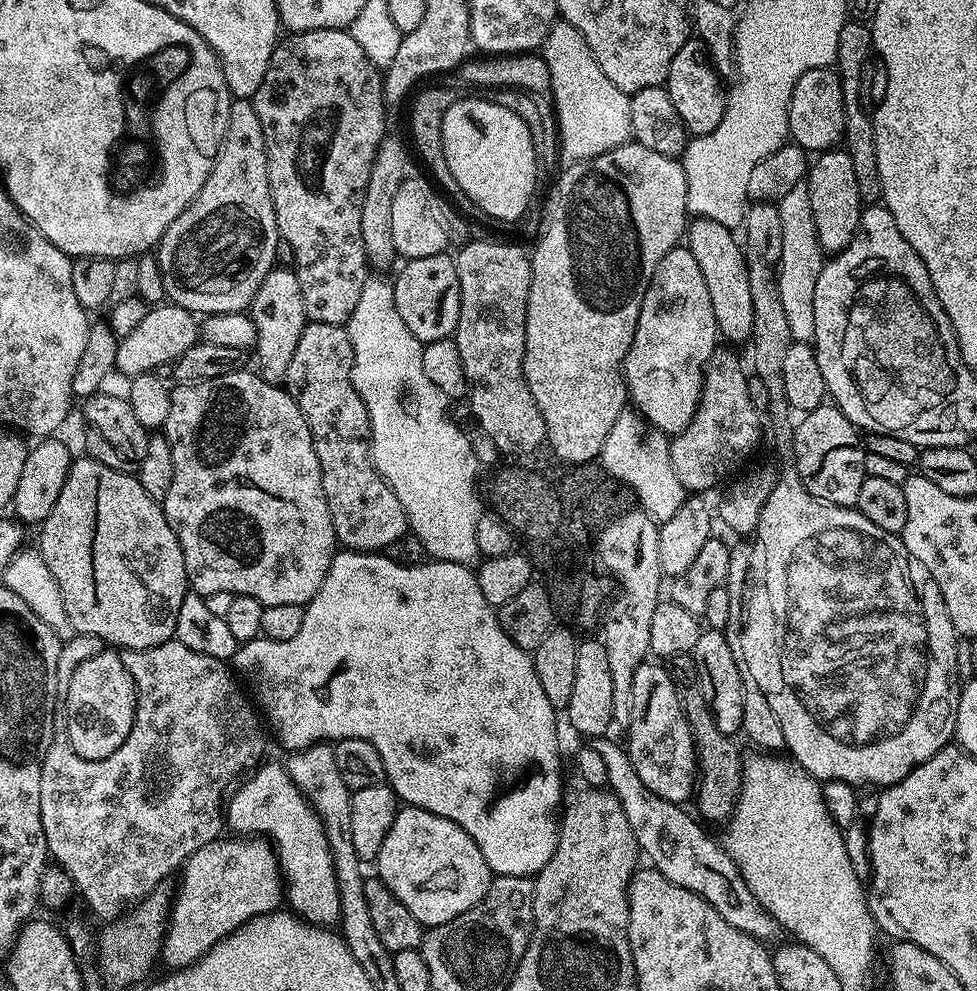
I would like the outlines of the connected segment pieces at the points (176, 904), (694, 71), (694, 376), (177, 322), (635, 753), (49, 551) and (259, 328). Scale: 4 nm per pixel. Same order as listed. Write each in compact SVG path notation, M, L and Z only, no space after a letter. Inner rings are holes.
M217 838L211 840L206 846L198 848L196 852L185 862L180 876L180 889L177 887L174 892L172 907L168 913L168 927L164 931L164 941L162 943L162 960L169 965L169 969L189 968L194 961L202 959L219 940L224 940L234 930L241 928L247 920L253 920L259 916L264 916L268 912L277 911L281 907L282 901L286 896L286 889L280 871L280 865L276 859L276 853L270 847L269 841L264 838L232 838L236 840L224 840L225 838Z
M688 39L682 46L682 50L674 54L674 62L670 62L666 89L669 102L673 104L689 137L710 134L718 126L718 122L722 122L726 88L725 85L720 85L720 80L722 80L721 73L716 71L703 39Z
M686 246L674 247L670 250L670 254L666 254L666 258L662 258L662 262L646 290L644 301L642 302L642 310L638 314L638 326L634 330L634 342L624 359L624 385L628 387L628 399L631 407L655 431L663 432L666 437L671 438L678 436L682 430L686 430L690 426L690 422L696 413L696 408L700 404L700 395L704 389L704 373L708 370L708 364L712 361L712 355L718 350L716 340L718 341L718 333L716 331L716 319L714 318L714 306L710 306L710 293L706 290L706 278L702 278L702 269L699 268L694 254L690 254L690 250Z
M165 302L149 307L146 318L142 318L142 322L138 322L130 334L119 337L115 371L121 372L125 378L131 378L143 372L156 372L163 364L171 365L201 339L200 326L197 313L177 304Z
M645 662L638 666L638 670L634 670L634 710L632 722L626 729L626 749L638 772L638 778L642 778L642 782L659 798L668 799L678 805L683 805L686 802L684 800L693 799L698 783L696 744L692 741L692 731L684 707L680 705L680 695L663 663Z
M84 454L73 459L66 486L54 502L54 510L39 525L38 547L50 574L62 590L66 618L77 634L93 636L116 650L153 648L176 634L178 610L190 591L182 546L166 518L161 501L142 490L142 482L130 472L119 472Z
M273 266L266 278L262 278L262 286L258 286L258 294L254 294L250 309L256 327L254 355L264 367L263 375L273 382L283 381L287 377L290 358L294 358L294 350L298 347L298 338L302 338L302 330L309 323L295 271L291 267L280 267Z

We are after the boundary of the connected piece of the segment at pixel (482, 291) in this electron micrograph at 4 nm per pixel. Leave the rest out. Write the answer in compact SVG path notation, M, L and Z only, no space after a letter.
M469 239L468 243L459 249L460 253L455 253L456 269L458 270L458 286L460 287L460 309L458 310L458 322L454 339L458 346L458 354L464 363L464 369L468 375L467 403L472 403L472 416L475 421L484 421L484 429L491 432L491 440L494 440L497 450L503 448L508 451L524 451L525 448L533 448L536 441L540 440L543 430L546 430L546 422L542 418L541 412L537 412L537 407L532 403L534 394L530 394L530 386L524 377L524 351L526 350L526 302L530 298L530 278L532 277L532 258L527 251L523 252L516 244L507 244L504 240L476 240Z

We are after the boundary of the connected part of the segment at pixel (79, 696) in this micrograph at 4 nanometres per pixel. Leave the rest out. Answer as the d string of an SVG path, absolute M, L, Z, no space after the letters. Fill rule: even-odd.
M105 648L97 655L92 655L86 662L80 662L70 676L64 695L67 698L66 734L74 752L86 761L101 761L102 758L108 758L110 754L114 754L133 728L137 706L136 683L130 672L126 670L126 666L123 666L119 653Z

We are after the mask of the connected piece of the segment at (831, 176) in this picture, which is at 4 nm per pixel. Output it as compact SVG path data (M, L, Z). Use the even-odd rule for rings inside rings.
M829 150L819 153L809 167L806 187L810 193L810 210L814 210L814 226L818 230L818 242L825 253L835 254L846 246L850 246L850 238L858 230L862 201L858 194L858 178L854 178L854 165L850 162L850 154L846 150Z

